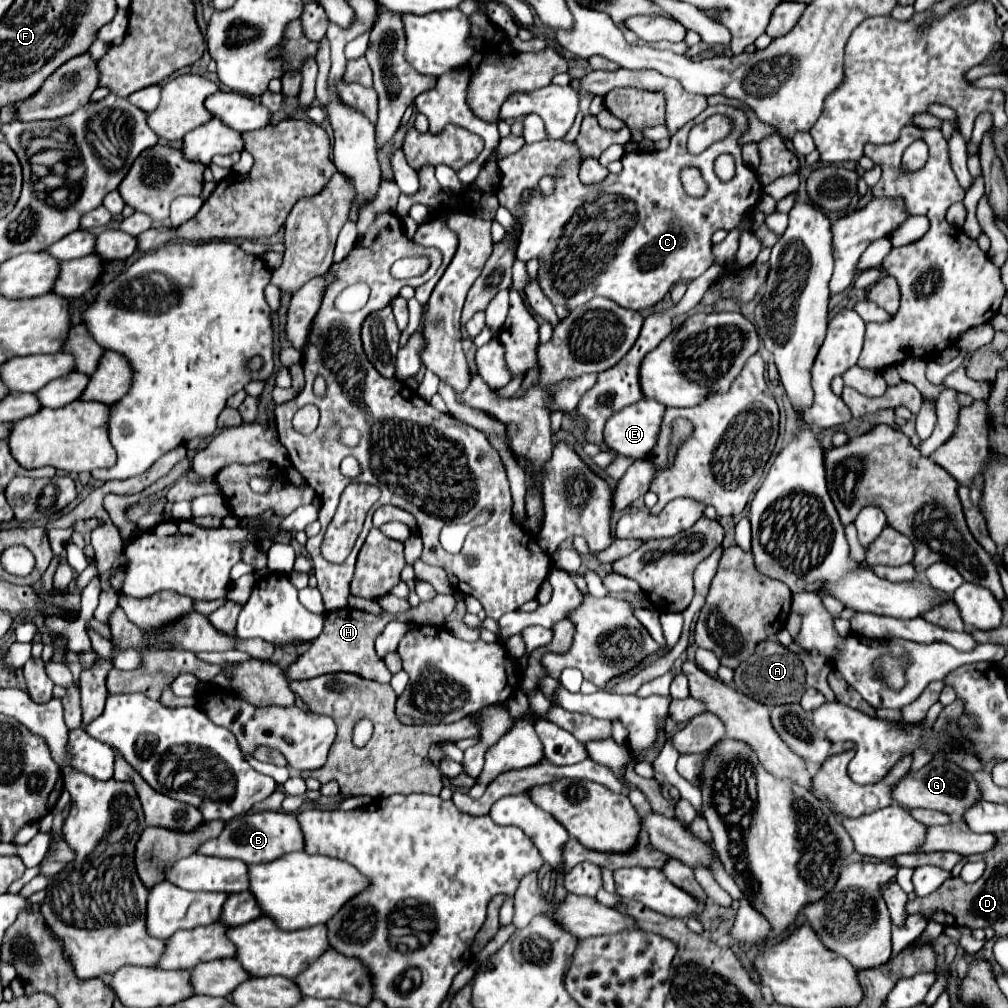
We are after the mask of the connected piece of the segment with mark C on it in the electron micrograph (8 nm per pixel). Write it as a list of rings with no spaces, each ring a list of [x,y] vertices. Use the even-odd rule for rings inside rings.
[[[728,105],[706,107],[700,117],[672,135],[664,151],[624,153],[622,171],[618,175],[610,173],[602,183],[594,185],[580,183],[574,163],[582,157],[574,141],[548,139],[532,145],[526,143],[520,151],[498,161],[500,183],[494,193],[502,207],[522,219],[520,257],[540,261],[540,287],[560,319],[596,295],[632,311],[654,307],[680,279],[692,281],[714,263],[714,231],[738,227],[742,215],[762,197],[756,173],[742,163],[738,137],[746,129],[748,119],[742,111]],[[716,113],[732,121],[732,131],[704,153],[690,155],[686,149],[688,131]],[[722,153],[730,153],[736,163],[736,175],[730,181],[720,181],[714,173],[714,161]],[[686,165],[696,165],[704,179],[712,179],[702,199],[688,197],[682,189],[680,169]],[[546,175],[554,179],[552,195],[542,195],[538,187],[538,179]],[[524,191],[530,191],[528,201],[522,197]]]

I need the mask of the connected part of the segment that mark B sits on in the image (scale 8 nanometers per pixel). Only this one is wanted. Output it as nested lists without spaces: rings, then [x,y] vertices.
[[[260,811],[260,813],[246,813],[228,821],[224,831],[216,839],[208,839],[198,847],[198,853],[220,859],[238,859],[250,865],[250,863],[266,863],[290,851],[302,851],[302,849],[304,849],[304,837],[294,815],[284,811]]]

